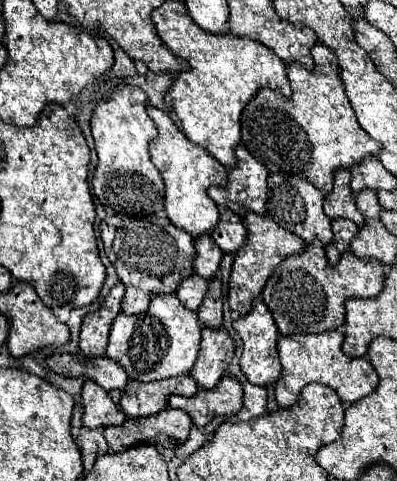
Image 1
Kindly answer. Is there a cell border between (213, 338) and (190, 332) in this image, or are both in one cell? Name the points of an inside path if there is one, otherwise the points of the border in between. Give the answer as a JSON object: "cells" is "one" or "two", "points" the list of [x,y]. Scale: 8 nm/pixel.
{"cells":"two","points":[[191,375],[191,370],[194,368],[194,365],[197,361],[198,353],[200,352],[203,327]]}

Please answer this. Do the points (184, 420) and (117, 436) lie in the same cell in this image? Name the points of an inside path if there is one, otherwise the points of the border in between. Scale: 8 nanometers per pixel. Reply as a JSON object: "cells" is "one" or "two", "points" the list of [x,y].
{"cells":"one","points":[[150,424]]}

